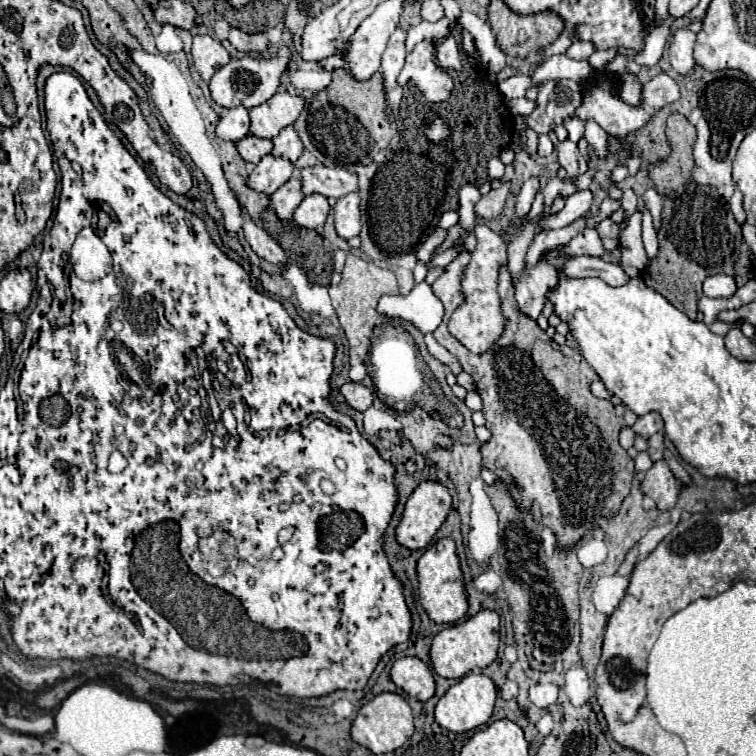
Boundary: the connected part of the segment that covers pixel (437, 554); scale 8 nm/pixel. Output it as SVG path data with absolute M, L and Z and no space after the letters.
M442 538L432 544L418 560L418 592L420 602L428 616L436 624L452 624L468 612L468 594L464 584L464 574L460 568L460 558L452 538Z

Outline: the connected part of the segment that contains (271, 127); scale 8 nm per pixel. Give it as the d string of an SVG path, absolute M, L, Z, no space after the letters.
M276 92L268 102L250 110L250 132L260 138L276 138L276 134L294 124L304 110L304 98L290 92Z

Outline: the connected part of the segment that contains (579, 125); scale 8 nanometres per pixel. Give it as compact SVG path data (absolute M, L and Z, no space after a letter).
M578 116L568 118L568 122L564 122L564 128L568 130L568 138L572 142L578 142L582 138L582 134L584 134L584 122Z

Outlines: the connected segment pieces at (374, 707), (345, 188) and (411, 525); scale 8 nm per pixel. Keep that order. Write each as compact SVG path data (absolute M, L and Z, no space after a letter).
M382 692L374 700L370 700L368 704L364 704L360 708L356 720L352 722L352 732L350 734L352 734L352 740L356 740L360 746L368 748L374 754L394 752L404 742L408 742L410 736L414 734L412 708L408 706L408 702L402 696L398 696L394 692Z
M312 166L302 170L302 192L322 194L330 200L342 198L344 194L358 192L358 176L346 168Z
M420 482L406 502L404 516L396 528L396 540L410 550L424 550L444 524L450 506L452 496L442 482Z

